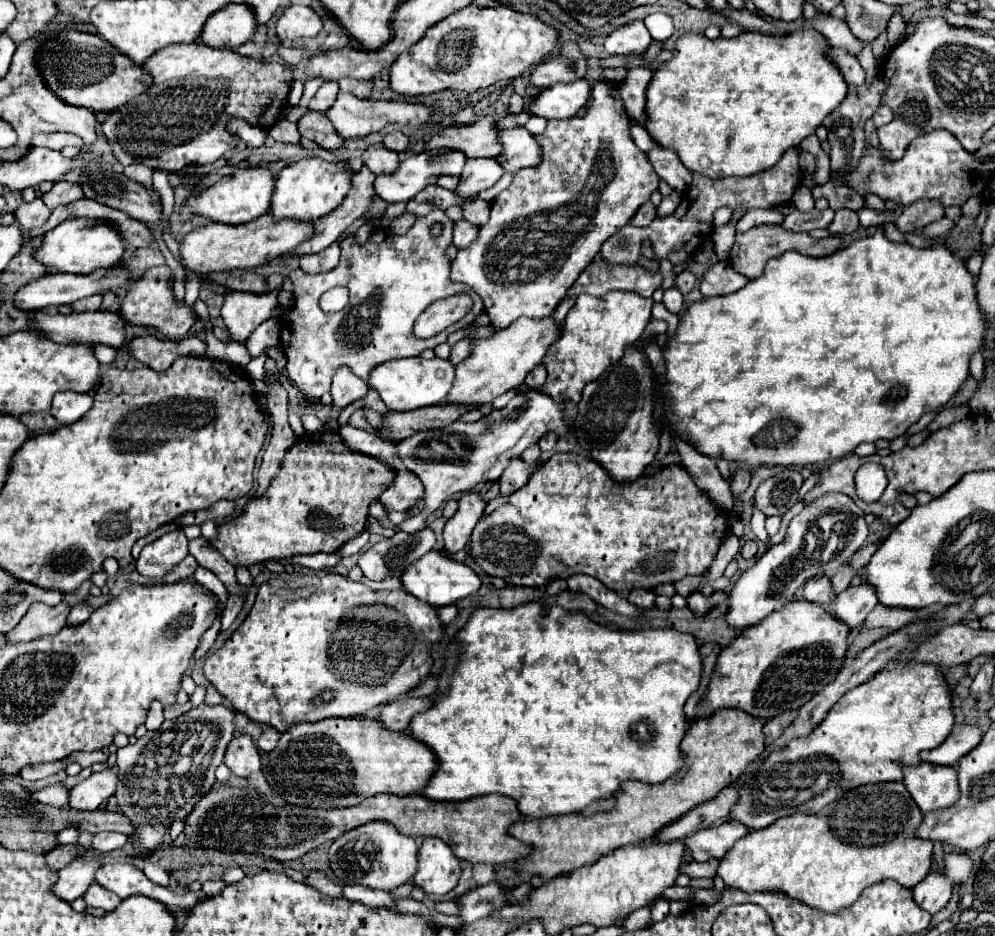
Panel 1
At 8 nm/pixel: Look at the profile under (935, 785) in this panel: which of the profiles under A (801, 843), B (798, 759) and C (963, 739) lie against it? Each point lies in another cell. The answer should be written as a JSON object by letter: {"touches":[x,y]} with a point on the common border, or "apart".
{"A":{"touches":[912,797]},"B":{"touches":[906,766]},"C":{"touches":[938,764]}}

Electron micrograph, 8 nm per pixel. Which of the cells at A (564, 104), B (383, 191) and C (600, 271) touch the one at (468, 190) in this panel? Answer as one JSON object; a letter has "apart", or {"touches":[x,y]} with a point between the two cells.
{"A":"apart","B":{"touches":[464,167]},"C":"apart"}

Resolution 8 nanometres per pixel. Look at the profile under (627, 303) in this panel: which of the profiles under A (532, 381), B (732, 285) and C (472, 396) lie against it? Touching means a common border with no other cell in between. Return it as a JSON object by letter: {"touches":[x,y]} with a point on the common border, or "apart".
{"A":{"touches":[547,374]},"B":"apart","C":{"touches":[552,344]}}

